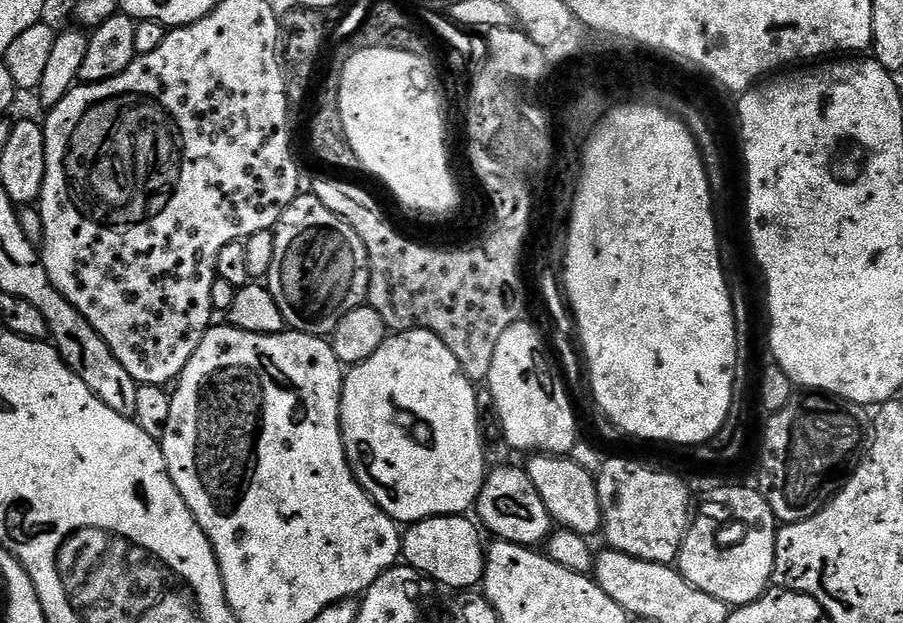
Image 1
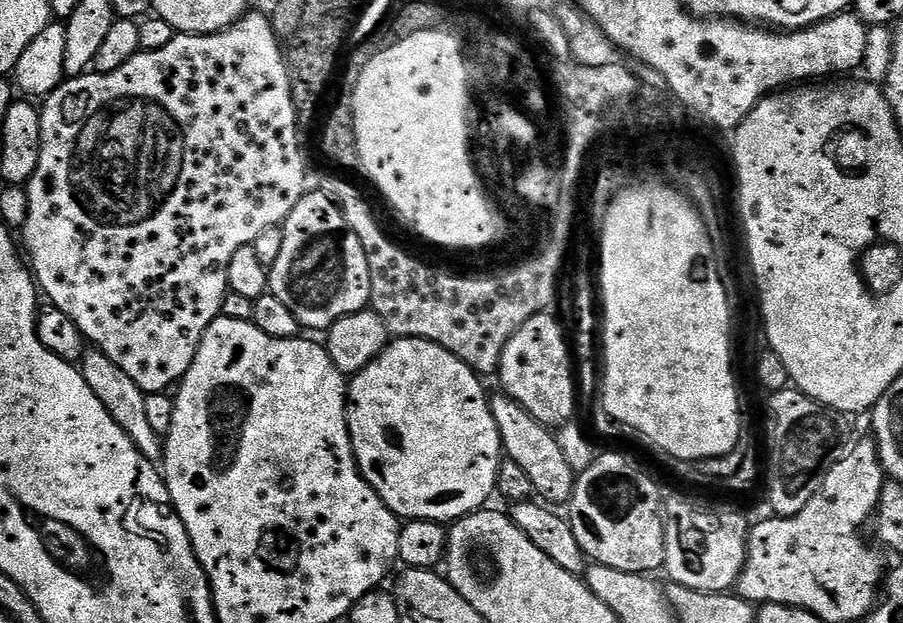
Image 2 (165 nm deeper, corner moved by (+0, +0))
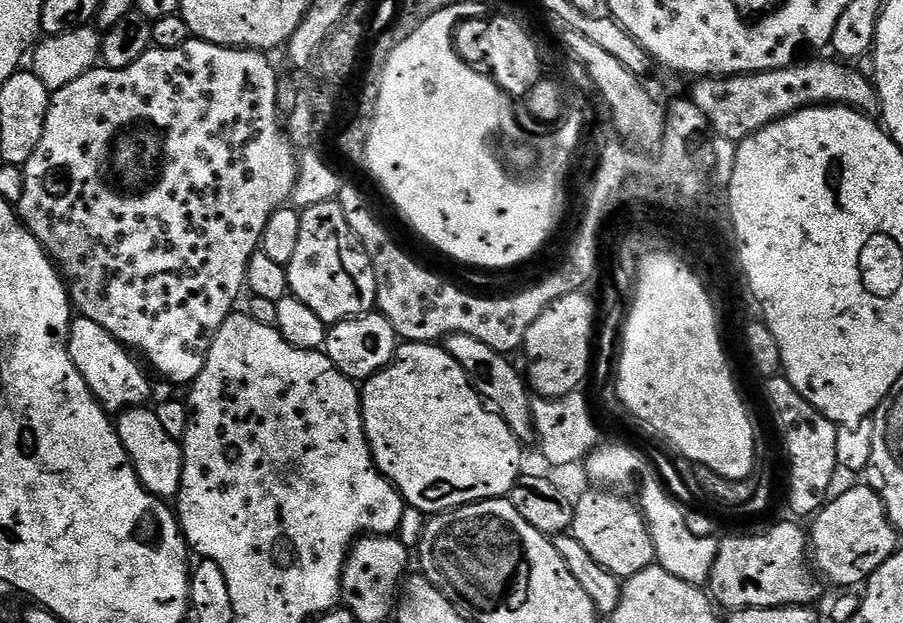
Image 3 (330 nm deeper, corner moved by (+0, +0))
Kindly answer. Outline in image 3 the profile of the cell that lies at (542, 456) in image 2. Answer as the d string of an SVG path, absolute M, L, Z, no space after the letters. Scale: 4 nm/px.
M446 336L442 347L448 351L450 358L462 366L466 378L472 383L472 389L480 395L485 404L491 406L496 413L510 426L510 430L522 442L535 441L536 426L532 419L532 401L530 386L525 377L511 364L509 357L503 352L490 350L486 342L478 342L473 336Z

